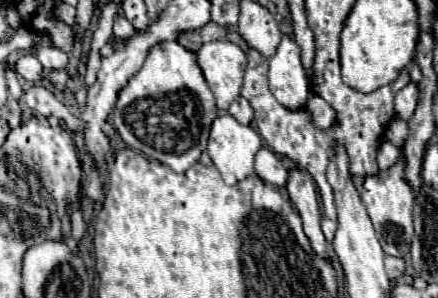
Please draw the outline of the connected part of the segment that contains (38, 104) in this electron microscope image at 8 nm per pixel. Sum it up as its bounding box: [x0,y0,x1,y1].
[25,86,81,132]

